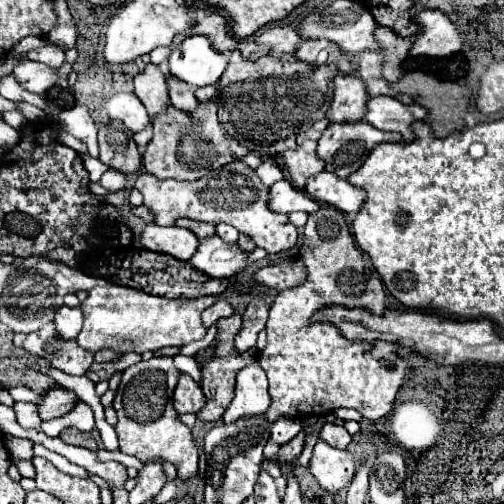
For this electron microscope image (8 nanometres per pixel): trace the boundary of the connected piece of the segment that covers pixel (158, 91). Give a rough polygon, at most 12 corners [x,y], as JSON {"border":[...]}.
{"border":[[154,64],[134,78],[134,94],[158,116],[170,106],[166,74]]}

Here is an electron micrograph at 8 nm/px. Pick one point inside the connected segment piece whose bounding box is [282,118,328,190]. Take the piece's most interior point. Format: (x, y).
(302, 162)

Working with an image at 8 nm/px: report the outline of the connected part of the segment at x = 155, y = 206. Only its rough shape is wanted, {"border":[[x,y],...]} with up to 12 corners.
{"border":[[236,160],[194,182],[140,174],[158,226],[230,224],[268,254],[298,238]]}

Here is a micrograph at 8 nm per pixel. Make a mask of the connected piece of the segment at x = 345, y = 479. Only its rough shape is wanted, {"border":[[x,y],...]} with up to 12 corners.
{"border":[[321,439],[308,468],[330,494],[356,474],[353,455]]}

